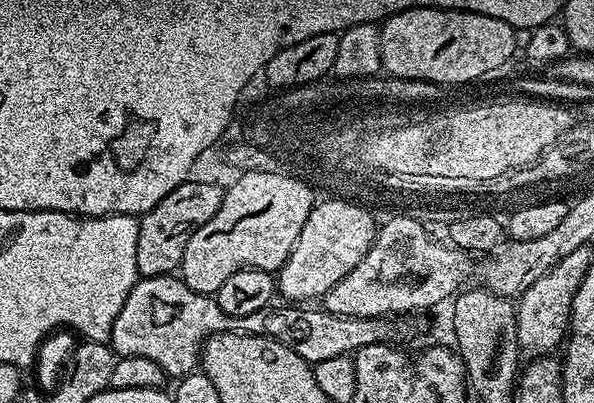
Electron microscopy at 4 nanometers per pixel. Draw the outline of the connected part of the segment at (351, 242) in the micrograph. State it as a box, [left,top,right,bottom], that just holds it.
[278,196,378,304]

